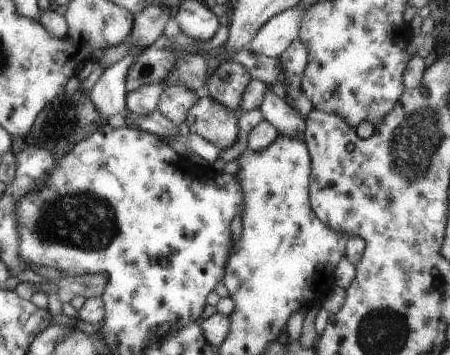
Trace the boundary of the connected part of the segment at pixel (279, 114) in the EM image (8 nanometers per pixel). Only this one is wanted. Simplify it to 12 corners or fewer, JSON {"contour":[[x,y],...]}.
{"contour":[[269,85],[259,108],[281,135],[304,141],[306,118]]}

